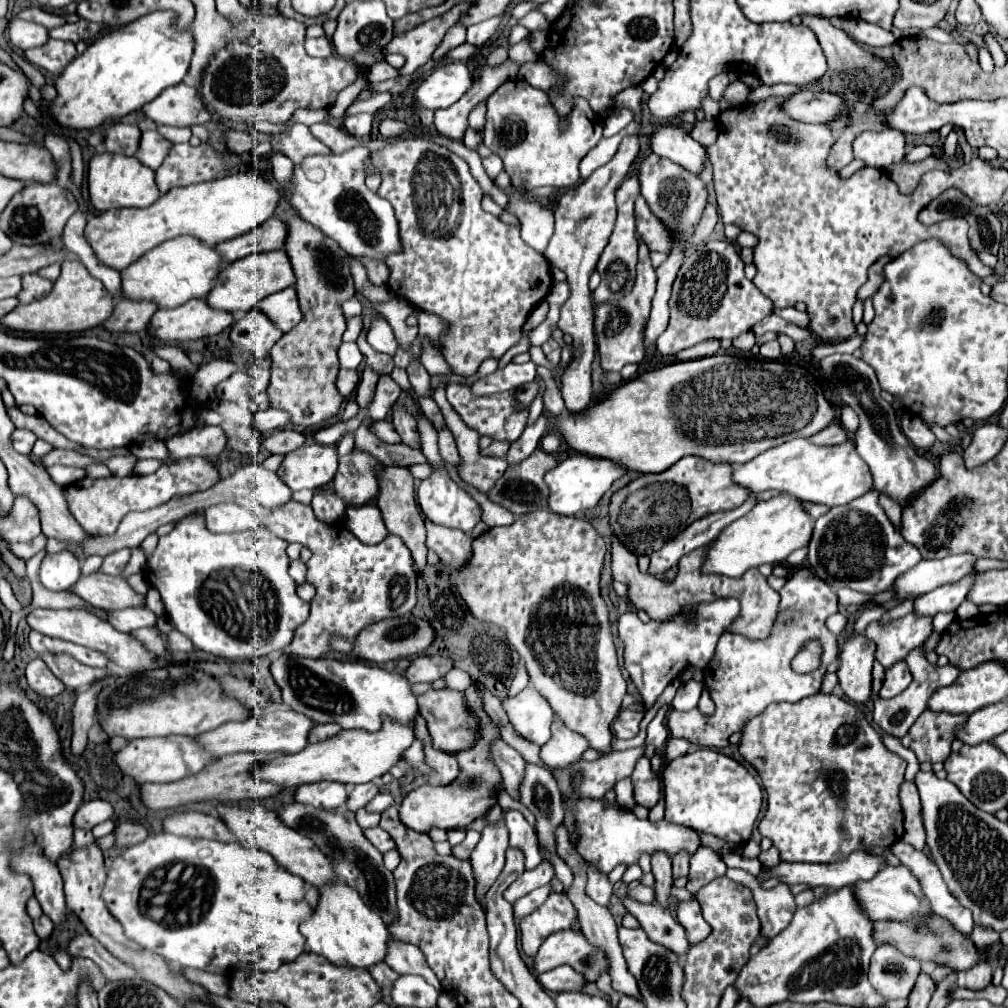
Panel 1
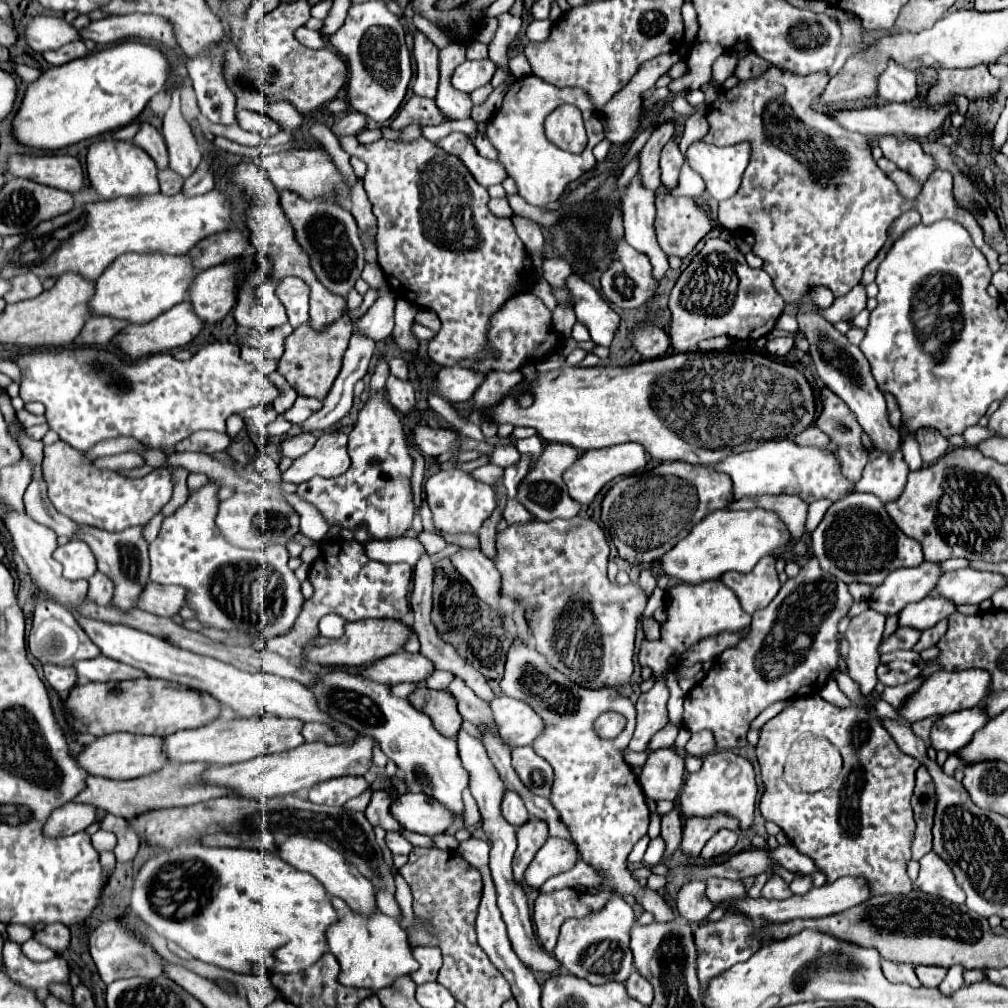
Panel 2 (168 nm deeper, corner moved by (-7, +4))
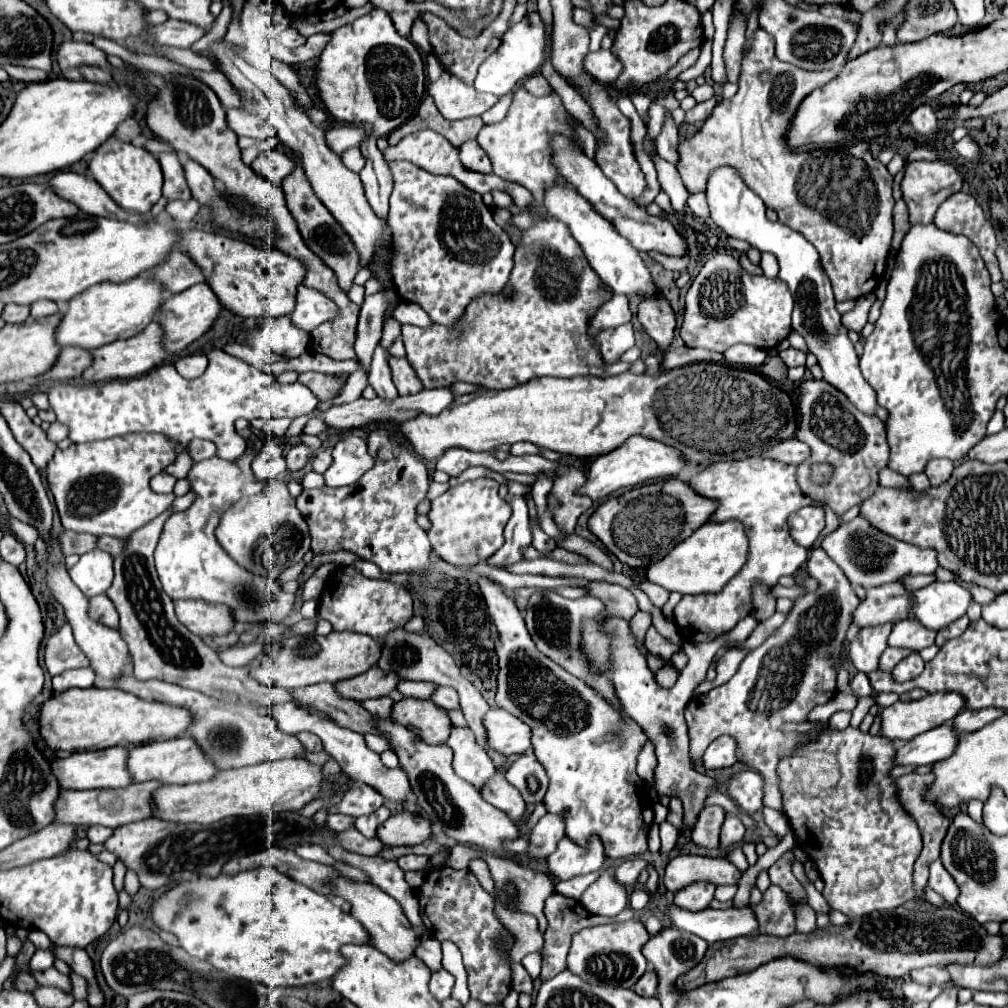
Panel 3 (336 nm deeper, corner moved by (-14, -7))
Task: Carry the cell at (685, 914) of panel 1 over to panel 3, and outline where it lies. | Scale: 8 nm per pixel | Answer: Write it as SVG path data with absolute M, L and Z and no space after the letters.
M692 882L674 894L674 904L686 910L702 910L714 898L716 886L712 882Z

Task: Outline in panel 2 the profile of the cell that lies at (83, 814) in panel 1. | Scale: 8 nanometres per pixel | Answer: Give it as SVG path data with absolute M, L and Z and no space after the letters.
M71 803L63 809L57 809L47 821L47 833L55 835L71 835L77 831L85 831L99 817L99 809L85 803Z

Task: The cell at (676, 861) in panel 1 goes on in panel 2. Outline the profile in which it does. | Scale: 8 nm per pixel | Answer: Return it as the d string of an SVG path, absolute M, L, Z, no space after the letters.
M697 817L697 819L685 819L685 827L683 827L683 843L681 843L681 853L685 857L693 857L697 859L703 845L713 837L713 833L721 831L721 829L739 829L739 825L735 825L735 821L731 821L729 817Z

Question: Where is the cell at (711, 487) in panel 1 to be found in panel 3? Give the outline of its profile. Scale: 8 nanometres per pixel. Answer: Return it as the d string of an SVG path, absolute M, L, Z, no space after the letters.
M670 478L608 498L590 516L588 530L622 564L628 564L630 568L646 568L650 560L660 560L670 548L674 548L674 544L678 544L678 540L684 540L700 528L712 510L714 504L710 504L710 500L694 496L694 492L686 488L686 482Z

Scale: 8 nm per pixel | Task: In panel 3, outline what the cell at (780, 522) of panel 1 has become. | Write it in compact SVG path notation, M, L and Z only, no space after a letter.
M726 522L726 524L704 524L692 536L688 536L682 542L678 542L662 560L650 562L646 566L646 570L644 570L644 576L646 576L648 582L658 584L658 586L666 588L668 592L680 592L680 594L720 592L730 582L730 578L734 578L736 572L740 572L742 562L746 562L746 552L748 552L746 534L742 534L742 526L740 524L734 524L734 522Z

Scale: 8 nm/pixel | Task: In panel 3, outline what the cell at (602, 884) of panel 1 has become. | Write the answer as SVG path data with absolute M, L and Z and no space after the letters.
M640 920L584 928L572 938L572 948L568 952L570 972L574 972L590 984L632 988L638 982L638 978L646 972L646 958L642 956L642 946L648 940L650 936Z

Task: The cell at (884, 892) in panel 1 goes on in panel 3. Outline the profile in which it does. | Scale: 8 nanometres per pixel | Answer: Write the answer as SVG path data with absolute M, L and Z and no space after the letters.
M672 904L668 908L668 914L676 928L696 934L708 944L738 938L744 934L756 934L758 930L758 920L750 908L742 908L742 910L704 908L700 912L688 912Z

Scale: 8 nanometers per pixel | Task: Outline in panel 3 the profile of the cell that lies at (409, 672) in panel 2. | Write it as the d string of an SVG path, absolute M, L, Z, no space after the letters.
M370 668L354 678L348 680L340 680L334 684L336 692L344 698L350 700L358 700L364 702L368 698L380 698L386 696L388 692L392 692L398 684L398 678L394 674L386 674L386 672L378 672L378 668Z

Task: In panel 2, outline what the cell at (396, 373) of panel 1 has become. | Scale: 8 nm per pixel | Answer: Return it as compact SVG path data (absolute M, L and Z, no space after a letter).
M459 469L437 471L425 483L425 499L433 513L437 529L445 533L477 533L483 521L495 509L495 493L491 485L475 481L469 473Z

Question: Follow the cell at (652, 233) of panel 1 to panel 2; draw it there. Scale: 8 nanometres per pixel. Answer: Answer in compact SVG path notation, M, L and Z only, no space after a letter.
M659 191L655 195L655 207L657 207L657 219L655 219L655 231L657 231L657 241L661 249L667 255L677 255L677 257L687 257L693 247L713 229L713 221L709 217L709 211L701 205L695 203L691 197L671 197L665 191Z

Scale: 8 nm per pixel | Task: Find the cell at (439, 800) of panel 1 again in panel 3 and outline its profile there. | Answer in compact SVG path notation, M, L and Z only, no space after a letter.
M400 812L378 826L376 836L386 846L416 846L430 838L430 822L420 814Z

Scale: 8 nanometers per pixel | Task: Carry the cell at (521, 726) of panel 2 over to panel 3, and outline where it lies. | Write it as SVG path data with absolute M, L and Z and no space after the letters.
M492 708L482 718L482 724L486 728L486 742L492 750L510 756L518 752L528 752L532 748L530 744L530 728L512 716L510 712L502 708Z

